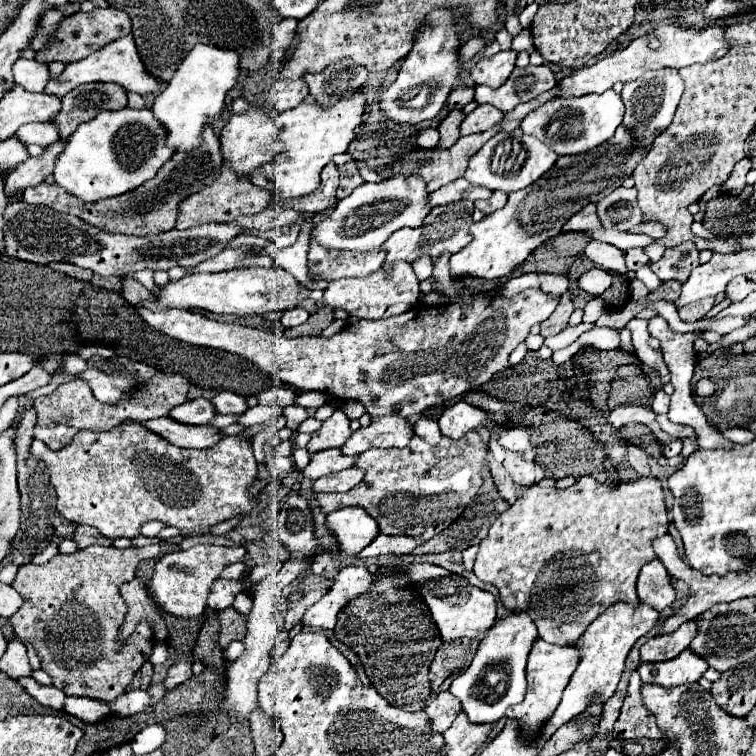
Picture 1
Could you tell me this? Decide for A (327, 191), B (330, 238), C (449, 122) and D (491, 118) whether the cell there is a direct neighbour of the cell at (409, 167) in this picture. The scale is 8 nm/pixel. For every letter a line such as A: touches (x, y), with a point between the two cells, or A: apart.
A: apart
B: touches (408, 175)
C: touches (450, 146)
D: touches (479, 131)

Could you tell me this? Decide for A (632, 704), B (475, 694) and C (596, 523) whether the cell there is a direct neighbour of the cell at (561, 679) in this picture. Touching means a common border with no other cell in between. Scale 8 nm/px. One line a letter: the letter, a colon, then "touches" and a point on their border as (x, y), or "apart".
A: apart
B: touches (526, 679)
C: touches (556, 644)

